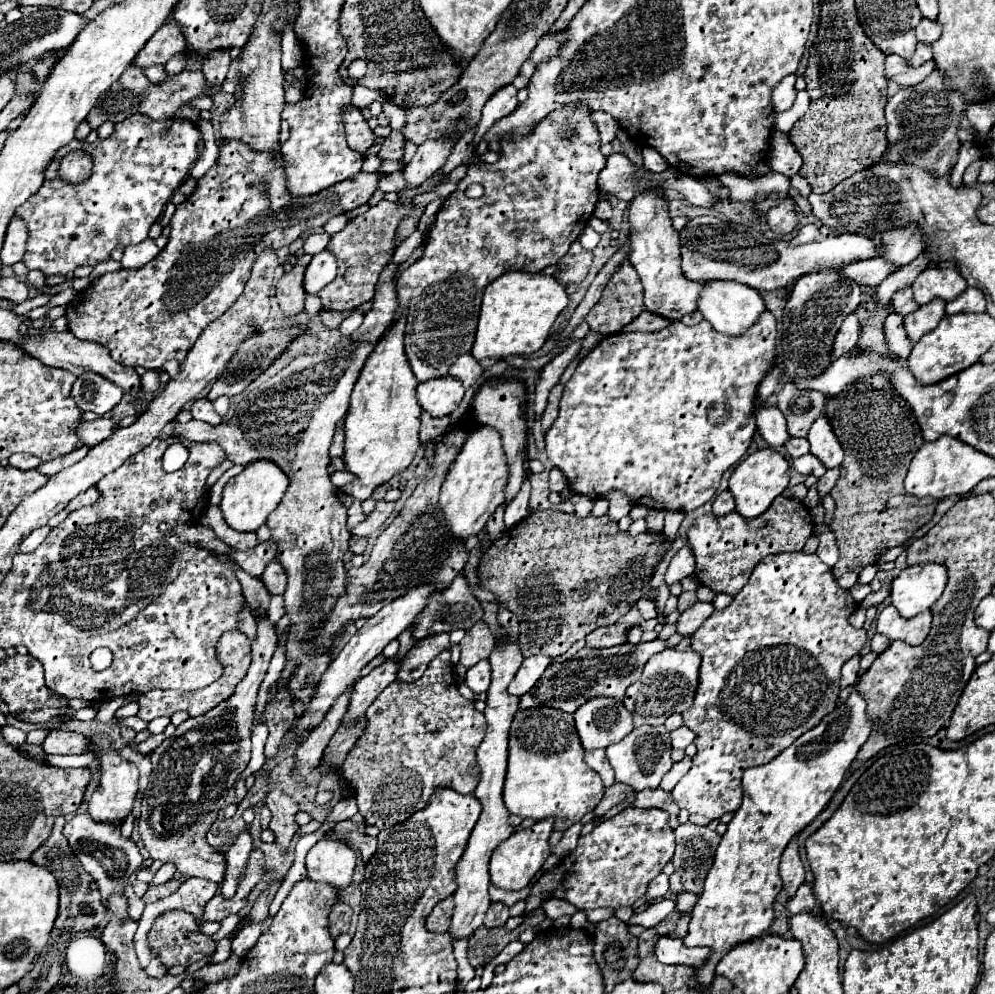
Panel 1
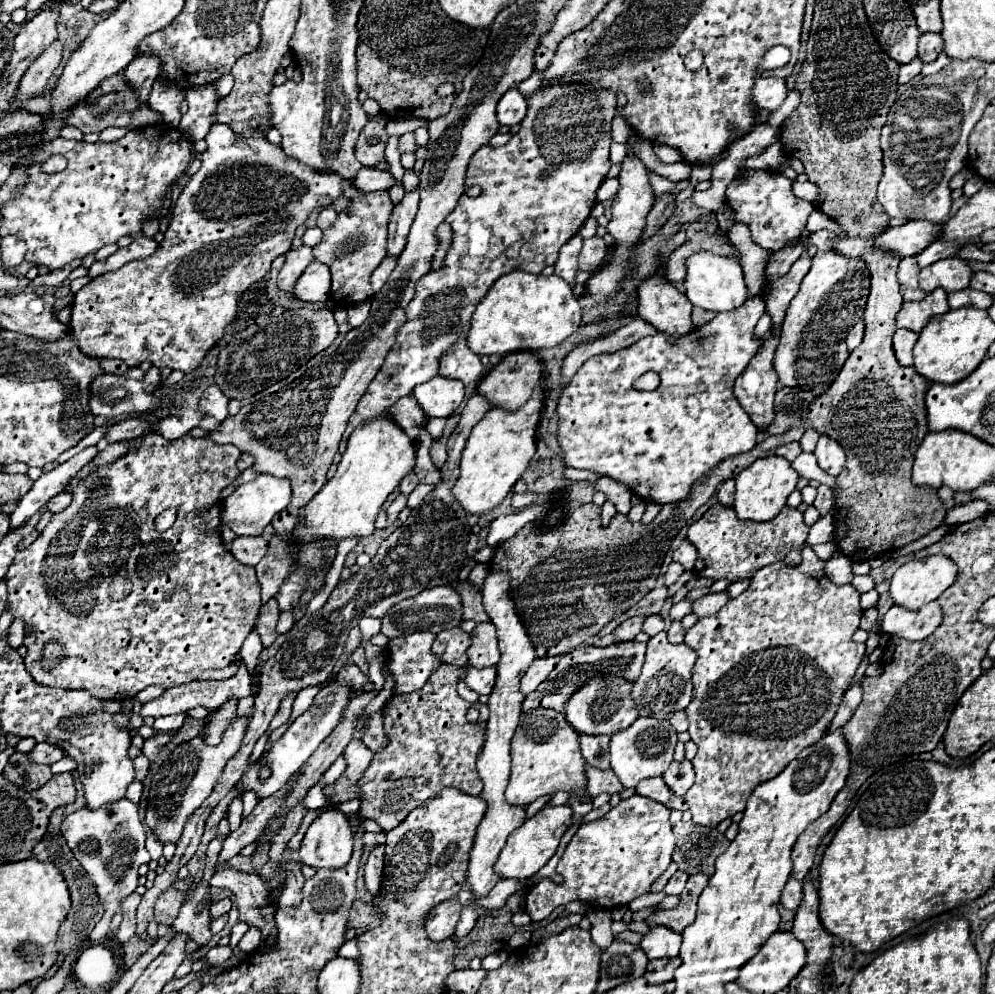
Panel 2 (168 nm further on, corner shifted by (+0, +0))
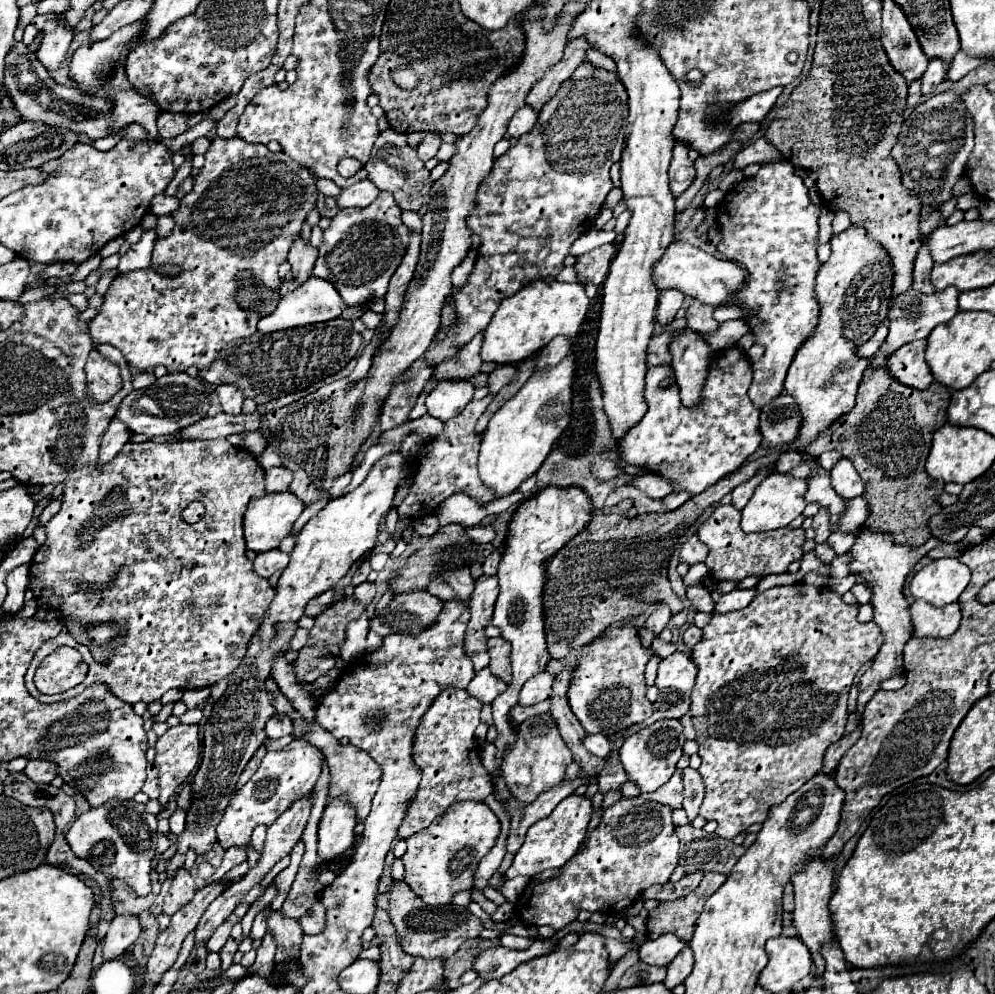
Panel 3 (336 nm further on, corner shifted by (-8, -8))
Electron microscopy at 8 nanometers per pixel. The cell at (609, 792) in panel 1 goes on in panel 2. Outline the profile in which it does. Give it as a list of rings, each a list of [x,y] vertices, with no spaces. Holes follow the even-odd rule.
[[[585,766],[585,778],[587,778],[587,794],[589,796],[597,796],[601,792],[609,792],[609,794],[615,794],[615,792],[621,792],[623,786],[619,782],[619,778],[615,778],[615,772],[613,770],[597,770],[593,766]]]

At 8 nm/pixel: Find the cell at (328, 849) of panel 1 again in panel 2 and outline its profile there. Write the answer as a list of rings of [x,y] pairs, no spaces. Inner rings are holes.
[[[325,808],[313,820],[301,842],[301,862],[313,868],[343,868],[353,852],[353,832],[339,808]]]

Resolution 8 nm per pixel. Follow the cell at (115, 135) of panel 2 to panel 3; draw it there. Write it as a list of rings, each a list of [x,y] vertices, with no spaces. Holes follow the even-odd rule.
[[[137,88],[119,90],[113,98],[113,126],[123,128],[131,122],[141,124],[151,140],[157,140],[157,116],[159,106],[151,96],[141,94]]]

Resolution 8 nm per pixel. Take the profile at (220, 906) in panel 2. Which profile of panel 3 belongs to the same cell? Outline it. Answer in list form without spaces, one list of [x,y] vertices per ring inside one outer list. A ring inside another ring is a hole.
[[[241,902],[237,908],[235,908],[235,912],[217,928],[217,932],[209,938],[209,942],[207,942],[207,950],[209,952],[219,952],[221,950],[221,946],[227,942],[227,938],[229,938],[229,932],[231,932],[231,928],[237,924],[237,922],[241,922],[241,918],[245,916],[245,912],[249,910],[249,904],[245,904],[245,902]]]

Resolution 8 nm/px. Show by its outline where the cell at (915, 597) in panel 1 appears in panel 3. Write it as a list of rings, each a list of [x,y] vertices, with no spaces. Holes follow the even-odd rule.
[[[941,558],[929,562],[911,580],[911,596],[921,598],[933,606],[957,602],[967,588],[971,572],[957,558]]]

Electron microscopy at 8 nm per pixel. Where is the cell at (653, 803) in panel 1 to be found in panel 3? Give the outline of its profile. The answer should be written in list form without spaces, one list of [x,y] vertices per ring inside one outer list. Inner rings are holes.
[[[677,770],[669,782],[665,782],[661,788],[657,788],[655,792],[651,794],[643,794],[645,800],[651,800],[651,802],[659,802],[659,804],[665,804],[673,810],[681,808],[681,802],[683,802],[683,782],[681,782],[681,770]]]

